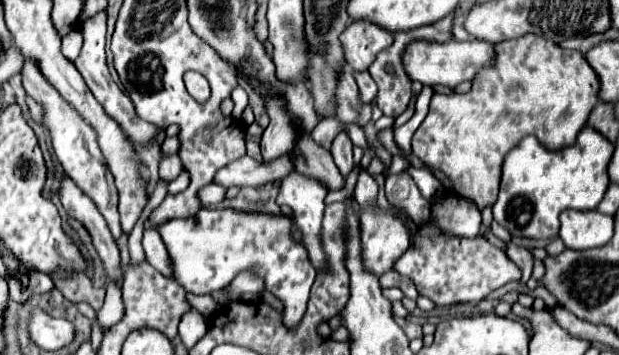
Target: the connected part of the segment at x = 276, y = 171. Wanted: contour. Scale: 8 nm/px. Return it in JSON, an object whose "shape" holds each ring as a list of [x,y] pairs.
{"shape":[[[288,154],[280,156],[276,162],[272,162],[272,166],[264,166],[262,162],[256,162],[254,158],[244,156],[240,158],[240,162],[232,162],[224,170],[220,170],[214,176],[214,184],[220,184],[224,188],[232,188],[232,186],[258,188],[262,184],[282,180],[292,170],[294,166]]]}

